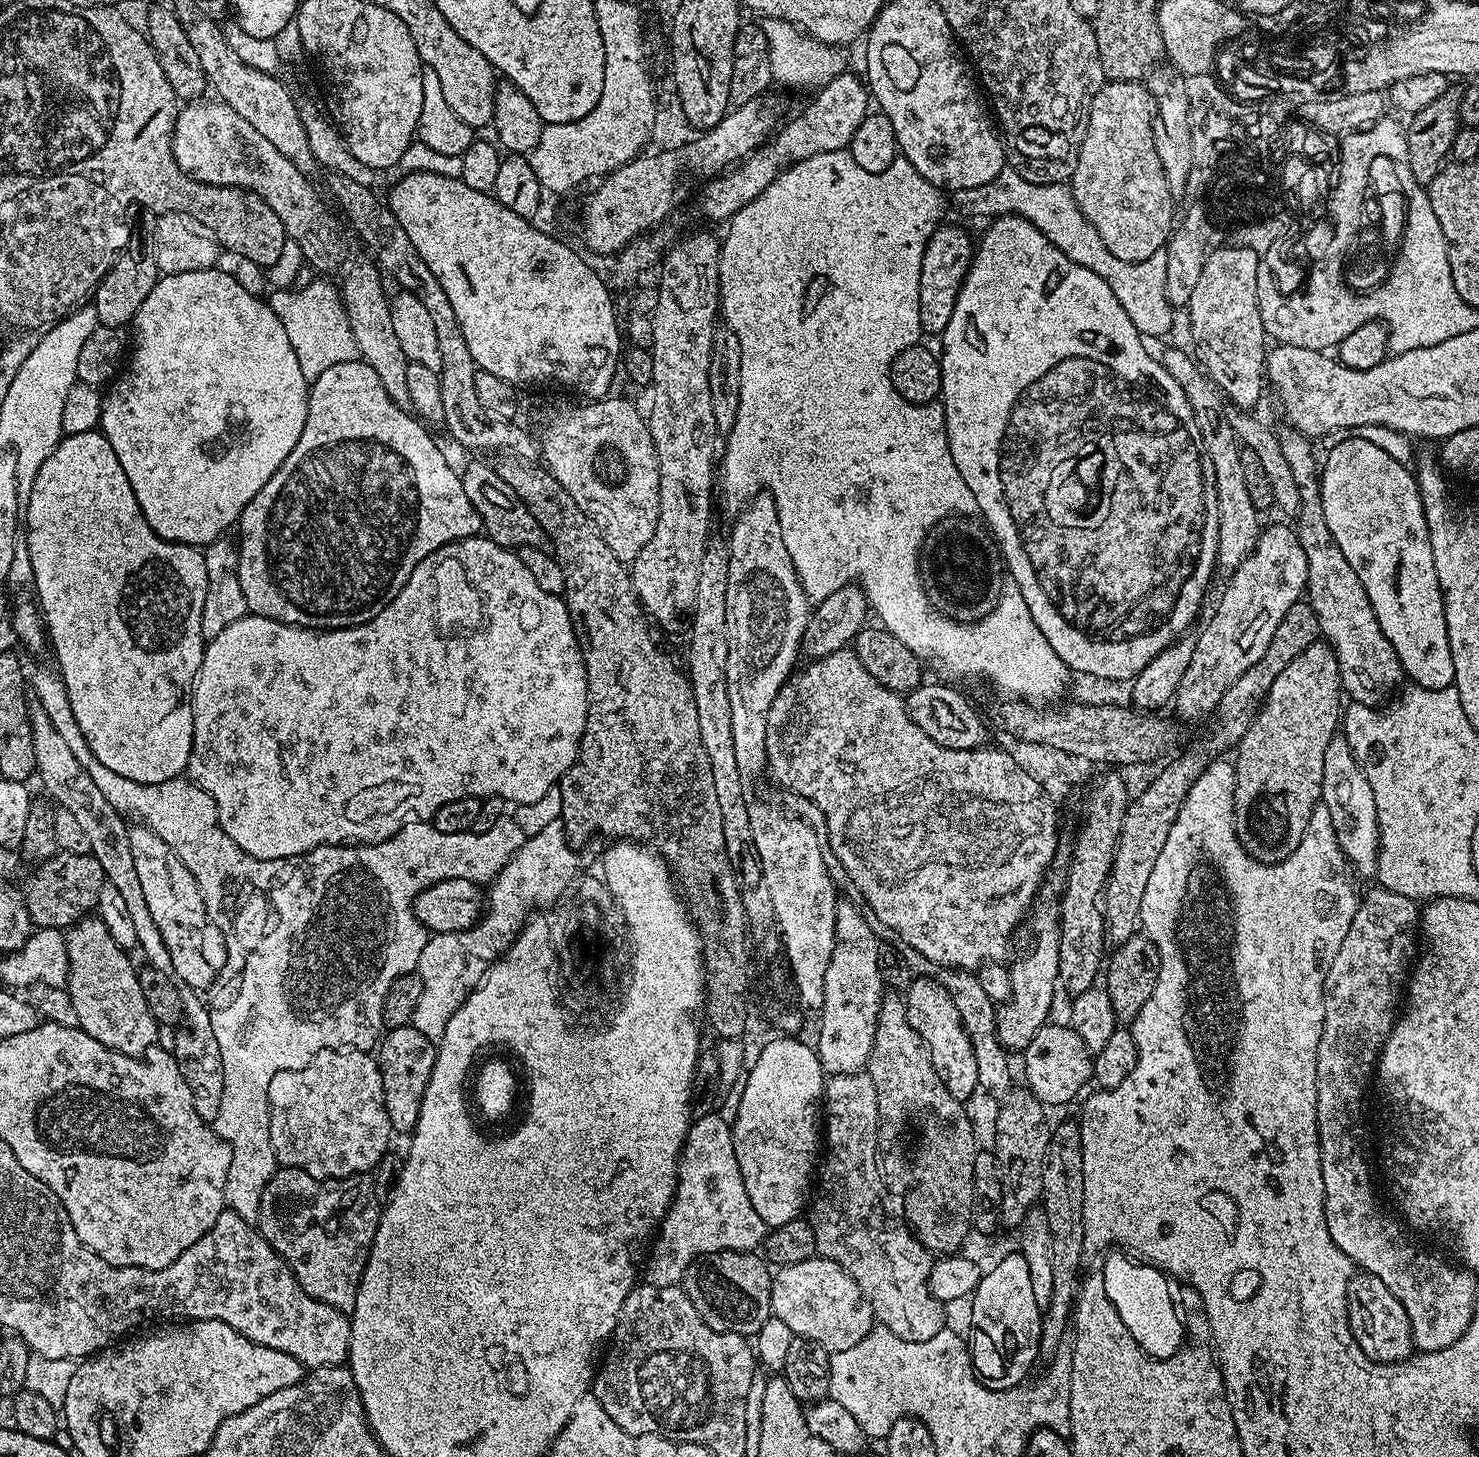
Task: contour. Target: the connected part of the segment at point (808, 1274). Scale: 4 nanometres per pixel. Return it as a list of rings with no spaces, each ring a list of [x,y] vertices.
[[[819,1254],[811,1256],[806,1262],[785,1264],[773,1275],[772,1315],[782,1318],[782,1322],[790,1326],[793,1337],[821,1344],[830,1354],[858,1346],[858,1342],[862,1342],[862,1338],[866,1338],[874,1327],[872,1304],[862,1294],[858,1282],[854,1282],[854,1278],[845,1268],[838,1266],[838,1262],[826,1260]]]

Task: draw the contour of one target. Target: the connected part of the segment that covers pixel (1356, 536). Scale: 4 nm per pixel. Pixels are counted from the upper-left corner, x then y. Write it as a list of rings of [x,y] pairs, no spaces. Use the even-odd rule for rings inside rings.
[[[1352,434],[1349,440],[1340,440],[1328,452],[1328,457],[1322,460],[1322,499],[1324,501],[1324,517],[1326,518],[1330,530],[1334,534],[1336,541],[1342,546],[1346,558],[1353,562],[1359,562],[1362,565],[1362,579],[1364,589],[1366,590],[1372,609],[1376,614],[1376,620],[1382,626],[1386,638],[1394,646],[1394,650],[1400,658],[1400,664],[1403,665],[1407,677],[1413,685],[1421,688],[1444,688],[1455,681],[1454,658],[1450,650],[1450,638],[1448,637],[1448,627],[1446,626],[1446,610],[1444,609],[1444,592],[1440,588],[1438,574],[1432,553],[1432,535],[1428,533],[1428,519],[1422,506],[1420,497],[1420,486],[1416,482],[1415,475],[1407,472],[1386,449],[1380,444],[1375,444],[1372,440],[1363,440],[1363,435]]]

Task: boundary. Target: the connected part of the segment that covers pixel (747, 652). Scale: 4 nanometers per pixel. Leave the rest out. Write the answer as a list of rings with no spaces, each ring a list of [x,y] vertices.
[[[757,495],[735,517],[735,520],[736,525],[732,528],[732,544],[730,540],[726,580],[728,601],[726,678],[730,694],[730,714],[734,738],[738,742],[744,742],[744,740],[764,742],[767,738],[767,712],[770,711],[771,703],[779,694],[780,688],[789,683],[793,675],[792,667],[796,664],[796,655],[799,657],[802,652],[804,631],[808,628],[810,601],[800,584],[790,550],[786,550],[780,515],[771,495]]]

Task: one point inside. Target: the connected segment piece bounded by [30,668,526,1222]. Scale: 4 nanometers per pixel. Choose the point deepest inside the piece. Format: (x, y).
(322, 936)

